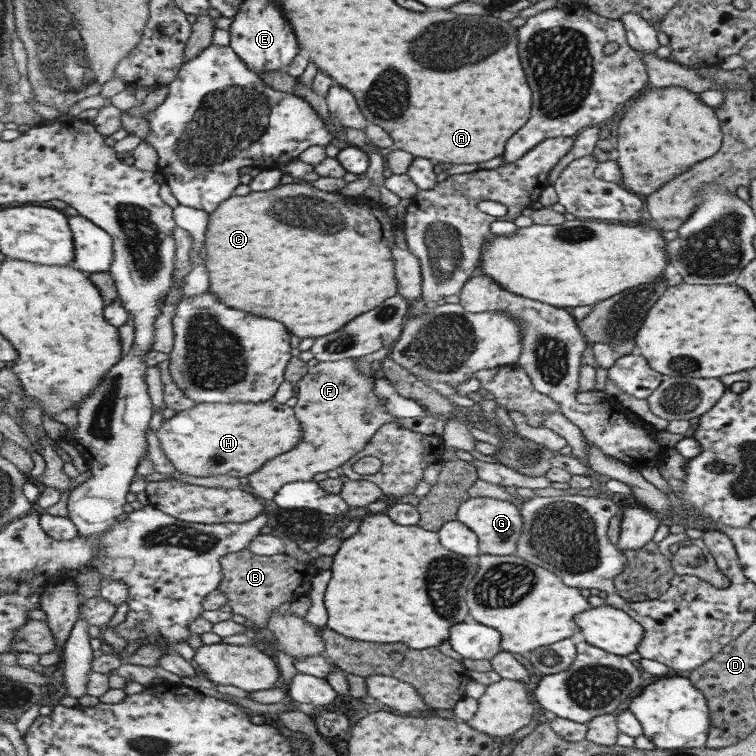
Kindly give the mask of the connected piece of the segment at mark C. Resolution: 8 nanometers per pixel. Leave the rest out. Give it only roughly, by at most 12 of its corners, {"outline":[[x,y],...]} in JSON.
{"outline":[[287,183],[210,214],[209,291],[299,338],[399,293],[393,217]]}

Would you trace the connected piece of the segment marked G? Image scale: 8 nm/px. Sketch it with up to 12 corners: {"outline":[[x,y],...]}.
{"outline":[[470,497],[458,520],[478,534],[480,554],[517,555],[518,504]]}

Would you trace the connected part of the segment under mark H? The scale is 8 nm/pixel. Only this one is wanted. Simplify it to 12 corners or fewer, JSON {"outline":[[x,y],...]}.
{"outline":[[201,403],[155,434],[176,471],[241,478],[303,440],[295,406]]}

